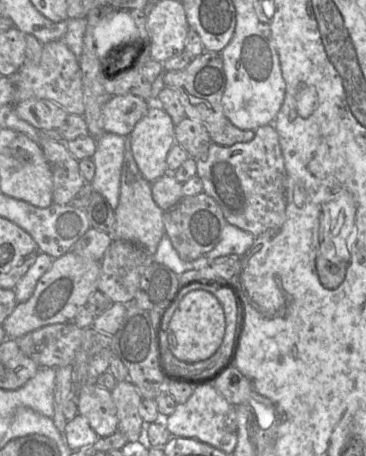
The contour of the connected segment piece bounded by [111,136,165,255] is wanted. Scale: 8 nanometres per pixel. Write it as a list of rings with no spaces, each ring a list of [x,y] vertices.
[[[125,137],[120,198],[115,209],[115,224],[111,236],[112,240],[120,239],[138,244],[153,255],[162,236],[165,234],[165,228],[163,223],[164,211],[153,200],[151,184],[144,178],[138,168],[132,153],[130,137]]]

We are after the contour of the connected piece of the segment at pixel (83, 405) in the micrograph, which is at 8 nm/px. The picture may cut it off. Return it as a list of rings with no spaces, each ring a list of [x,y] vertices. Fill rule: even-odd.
[[[96,382],[84,385],[76,394],[76,403],[78,414],[88,420],[100,438],[118,430],[117,409],[111,391]]]

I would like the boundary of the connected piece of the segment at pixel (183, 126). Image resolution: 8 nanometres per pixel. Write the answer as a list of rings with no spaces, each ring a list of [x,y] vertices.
[[[188,117],[175,126],[175,140],[195,160],[206,154],[212,142],[205,127]]]

